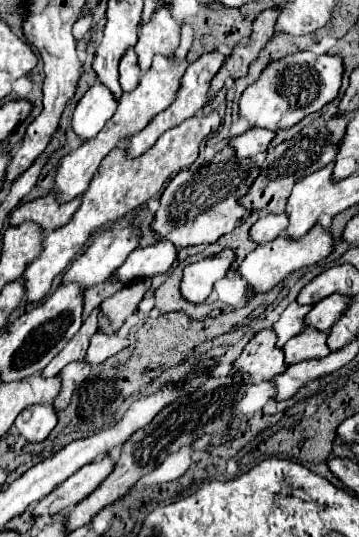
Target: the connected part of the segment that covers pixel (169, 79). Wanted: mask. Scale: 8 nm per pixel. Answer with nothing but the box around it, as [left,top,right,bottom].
[55,55,189,201]

